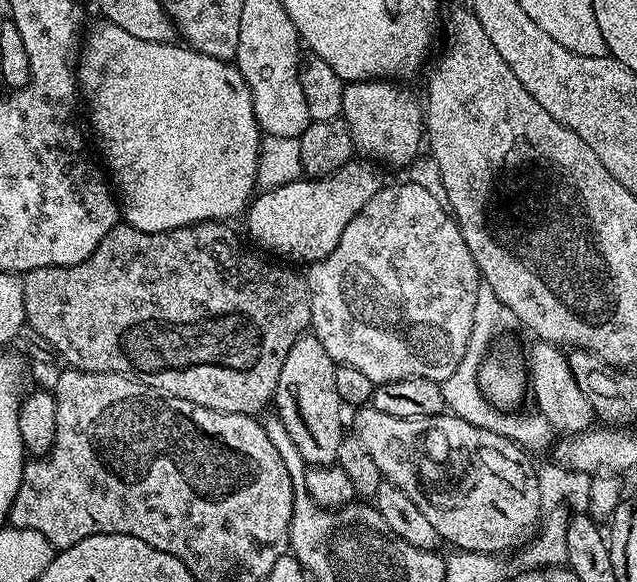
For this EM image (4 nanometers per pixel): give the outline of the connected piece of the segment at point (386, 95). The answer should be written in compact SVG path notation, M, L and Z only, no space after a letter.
M374 79L371 81L350 81L343 91L343 107L341 108L341 117L347 123L351 131L354 150L362 158L370 162L386 161L389 165L405 165L409 157L417 153L417 148L423 145L423 109L417 101L408 93L401 89L396 93L392 89L390 82L385 79Z

